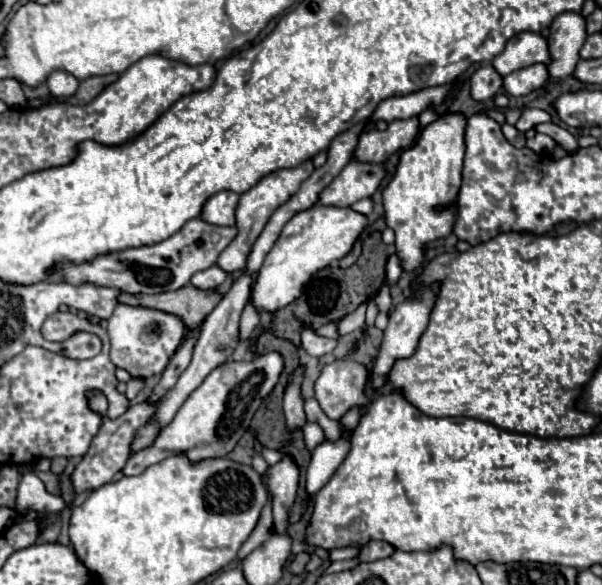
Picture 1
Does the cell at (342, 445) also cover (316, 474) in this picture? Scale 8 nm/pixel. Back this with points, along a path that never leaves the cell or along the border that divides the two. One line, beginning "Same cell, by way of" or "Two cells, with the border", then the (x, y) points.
Same cell, by way of (333, 462)

